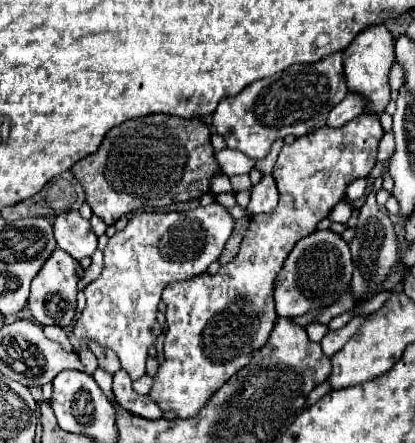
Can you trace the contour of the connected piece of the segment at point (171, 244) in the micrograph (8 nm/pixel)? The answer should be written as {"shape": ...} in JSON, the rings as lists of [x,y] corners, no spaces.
{"shape":[[[218,202],[200,206],[186,214],[134,214],[126,228],[108,240],[104,248],[102,274],[84,288],[86,308],[76,320],[74,336],[82,340],[96,340],[102,346],[112,348],[130,378],[142,378],[146,374],[148,348],[154,346],[156,340],[150,328],[156,322],[162,290],[170,282],[188,280],[206,272],[208,266],[222,254],[232,230],[234,220]]]}

